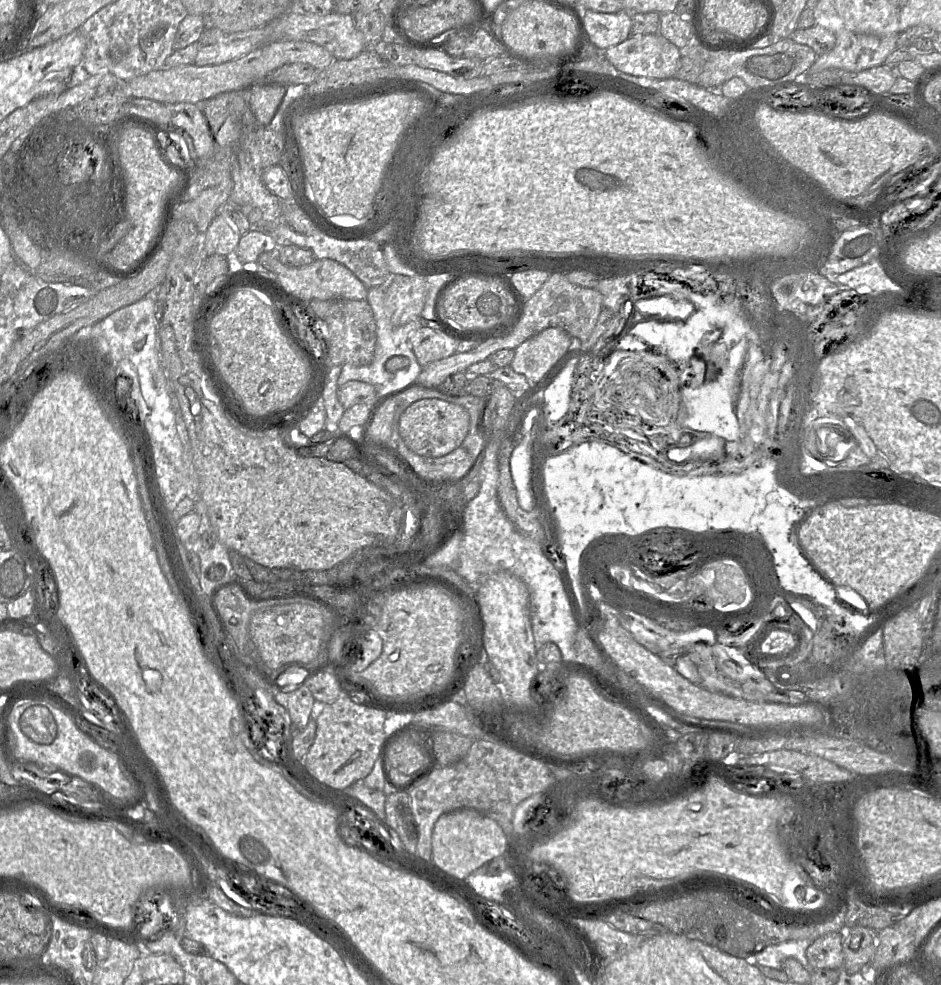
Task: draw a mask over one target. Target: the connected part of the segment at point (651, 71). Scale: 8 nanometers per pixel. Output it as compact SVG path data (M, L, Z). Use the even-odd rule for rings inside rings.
M659 33L636 34L608 47L605 58L620 72L666 79L676 76L681 51Z

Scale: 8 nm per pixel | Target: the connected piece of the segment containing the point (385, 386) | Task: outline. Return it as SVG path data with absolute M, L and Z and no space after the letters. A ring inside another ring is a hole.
M385 284L368 288L367 301L372 307L377 325L377 343L373 360L362 366L342 364L342 370L338 378L338 387L347 381L363 381L375 387L380 398L388 397L400 392L416 383L422 366L418 362L411 349L410 338L413 332L422 326L417 320L413 320L402 326L394 326L384 307Z

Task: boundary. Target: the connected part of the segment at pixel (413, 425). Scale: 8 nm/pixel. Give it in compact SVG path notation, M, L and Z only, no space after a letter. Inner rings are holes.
M420 399L401 414L399 433L407 447L414 453L429 456L444 456L458 448L469 432L470 415L463 407L440 399Z

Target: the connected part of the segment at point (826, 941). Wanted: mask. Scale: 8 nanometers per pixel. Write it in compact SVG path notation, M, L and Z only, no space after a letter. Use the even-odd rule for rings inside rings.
M826 933L813 940L807 948L806 957L810 969L841 969L843 951L840 933Z

